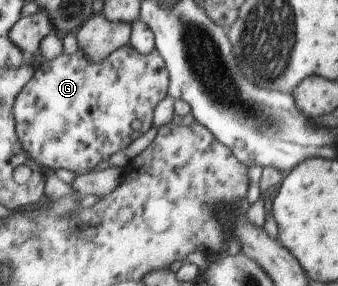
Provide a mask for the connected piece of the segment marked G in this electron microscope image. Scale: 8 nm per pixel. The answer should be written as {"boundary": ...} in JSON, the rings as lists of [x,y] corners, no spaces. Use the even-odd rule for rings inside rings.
{"boundary":[[[125,45],[113,51],[107,59],[99,64],[87,60],[83,50],[75,54],[63,53],[56,58],[43,61],[37,70],[37,80],[21,92],[21,100],[17,100],[16,132],[21,132],[21,140],[25,140],[25,148],[33,152],[33,160],[41,166],[56,171],[66,168],[77,175],[90,173],[97,164],[108,161],[113,154],[127,148],[135,138],[145,134],[151,128],[153,110],[167,96],[166,61],[157,49],[144,54],[137,52],[132,45]],[[135,122],[141,126],[135,128]]]}

